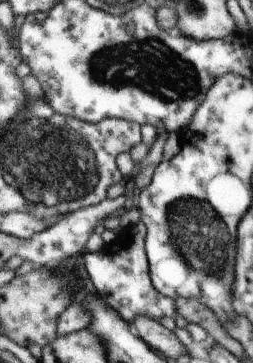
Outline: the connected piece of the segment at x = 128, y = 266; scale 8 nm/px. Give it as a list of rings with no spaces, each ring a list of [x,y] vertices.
[[[136,222],[121,230],[110,243],[103,243],[101,249],[95,252],[82,251],[81,262],[87,276],[95,288],[96,296],[101,298],[125,322],[131,323],[138,316],[151,317],[160,321],[160,318],[174,318],[174,299],[163,296],[151,284],[148,275],[148,260],[144,251],[145,225]]]

